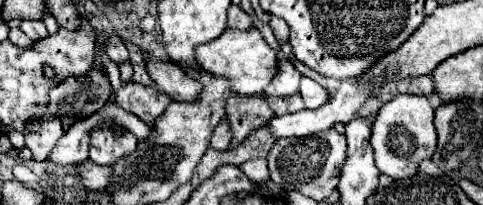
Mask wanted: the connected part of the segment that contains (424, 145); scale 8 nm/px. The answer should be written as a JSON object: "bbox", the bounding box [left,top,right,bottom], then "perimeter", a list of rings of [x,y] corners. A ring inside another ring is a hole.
{"bbox":[370,94,436,178],"perimeter":[[[398,94],[386,102],[374,124],[370,144],[374,148],[374,160],[382,174],[392,178],[408,178],[418,172],[418,164],[436,152],[436,128],[432,124],[434,108],[422,94]]]}

